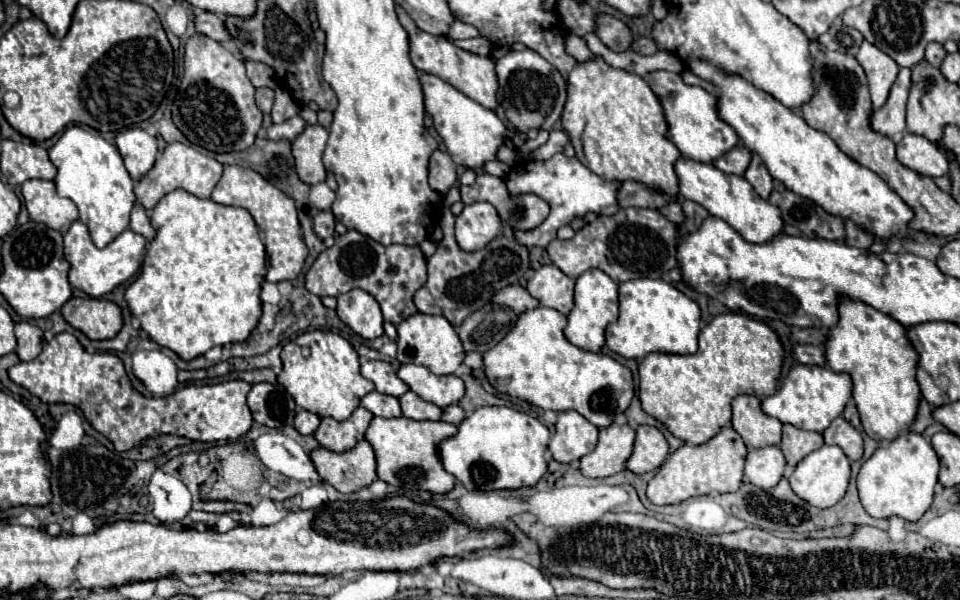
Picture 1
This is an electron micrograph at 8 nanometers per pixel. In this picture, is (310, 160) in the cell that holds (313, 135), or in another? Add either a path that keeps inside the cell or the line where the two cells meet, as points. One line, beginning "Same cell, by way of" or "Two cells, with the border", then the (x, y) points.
Same cell, by way of (315, 150)

